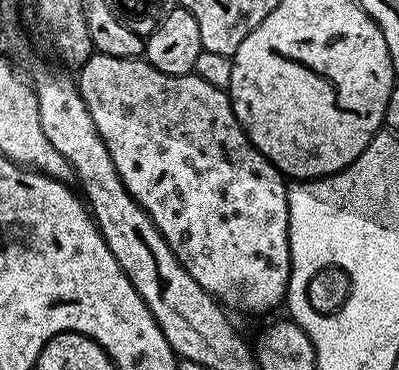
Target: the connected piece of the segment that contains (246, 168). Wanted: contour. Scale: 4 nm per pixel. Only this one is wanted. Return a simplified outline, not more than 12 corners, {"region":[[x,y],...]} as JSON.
{"region":[[98,52],[125,188],[224,307],[291,275],[284,175],[227,90]]}

